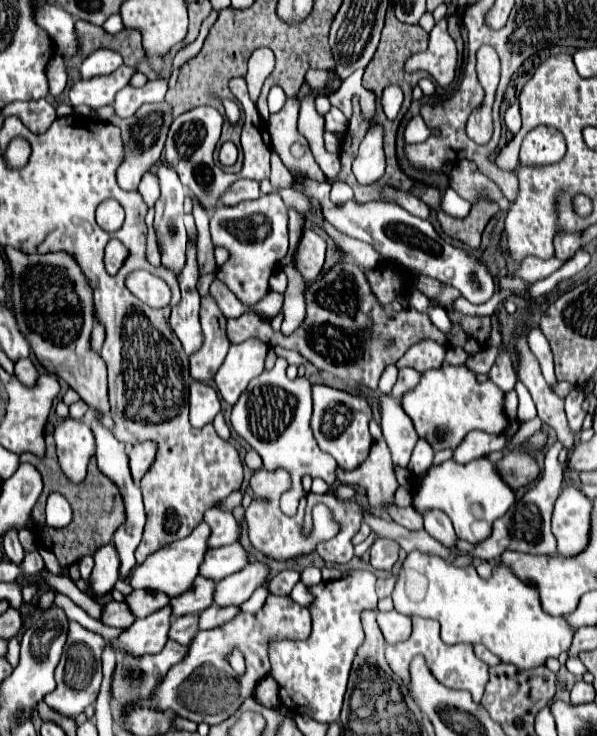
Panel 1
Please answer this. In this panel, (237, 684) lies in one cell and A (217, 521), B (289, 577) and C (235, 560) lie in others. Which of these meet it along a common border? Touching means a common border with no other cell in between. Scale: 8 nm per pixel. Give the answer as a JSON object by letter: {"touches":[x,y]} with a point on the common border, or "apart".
{"A":"apart","B":{"touches":[280,594]},"C":"apart"}

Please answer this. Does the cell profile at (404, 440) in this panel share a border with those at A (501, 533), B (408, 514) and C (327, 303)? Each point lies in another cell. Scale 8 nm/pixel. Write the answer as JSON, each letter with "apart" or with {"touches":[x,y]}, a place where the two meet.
{"A":"apart","B":"apart","C":{"touches":[367,386]}}

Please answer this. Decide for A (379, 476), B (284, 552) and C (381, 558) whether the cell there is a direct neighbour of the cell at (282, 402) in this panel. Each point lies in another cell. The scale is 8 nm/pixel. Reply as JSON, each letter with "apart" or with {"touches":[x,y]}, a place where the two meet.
{"A":{"touches":[335,475]},"B":{"touches":[286,491]},"C":"apart"}

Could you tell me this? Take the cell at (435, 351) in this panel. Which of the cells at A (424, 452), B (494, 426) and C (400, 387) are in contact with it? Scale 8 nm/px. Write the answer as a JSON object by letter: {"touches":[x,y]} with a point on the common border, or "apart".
{"A":"apart","B":{"touches":[432,368]},"C":{"touches":[411,367]}}

